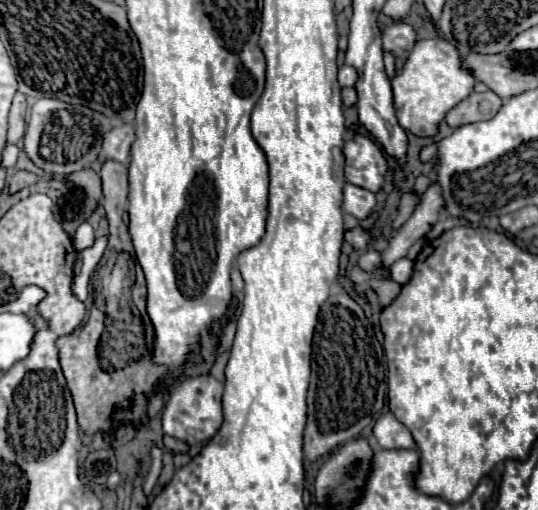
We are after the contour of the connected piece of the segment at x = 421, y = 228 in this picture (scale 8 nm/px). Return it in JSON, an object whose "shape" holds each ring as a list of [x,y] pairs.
{"shape":[[[437,182],[429,184],[411,218],[399,228],[397,236],[389,240],[389,246],[383,252],[383,262],[387,270],[395,260],[407,256],[407,250],[411,248],[411,244],[415,244],[419,238],[423,238],[431,230],[431,226],[439,220],[443,208],[445,208],[445,200],[441,196],[439,184]]]}

